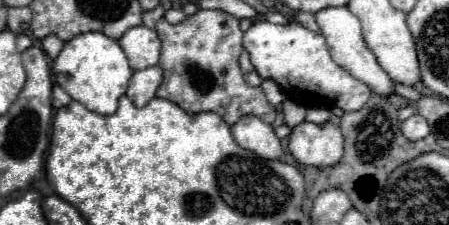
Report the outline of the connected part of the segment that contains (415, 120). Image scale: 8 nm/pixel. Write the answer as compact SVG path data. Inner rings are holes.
M418 113L408 117L404 123L402 123L402 133L406 139L410 141L418 141L418 139L424 139L428 133L430 133L430 125L428 121L424 121L424 117L420 117Z

